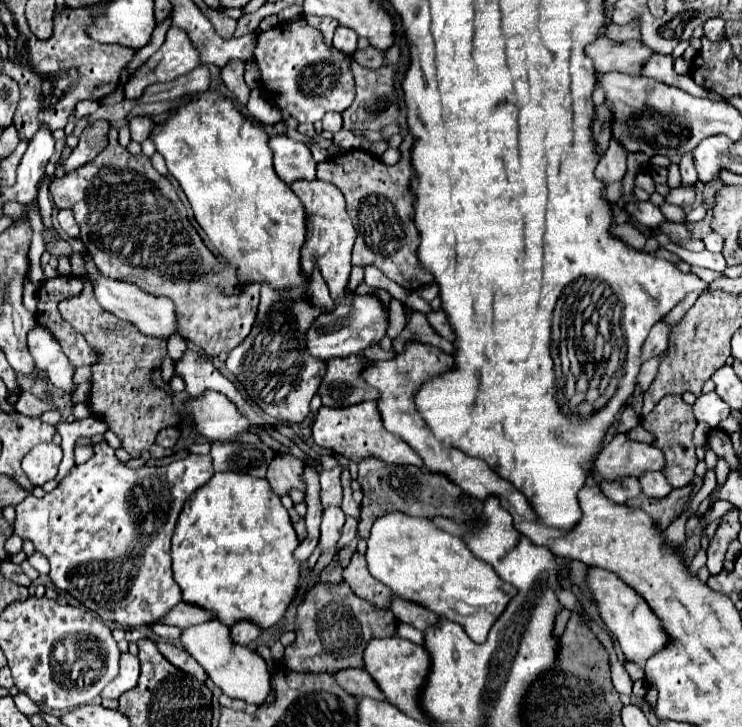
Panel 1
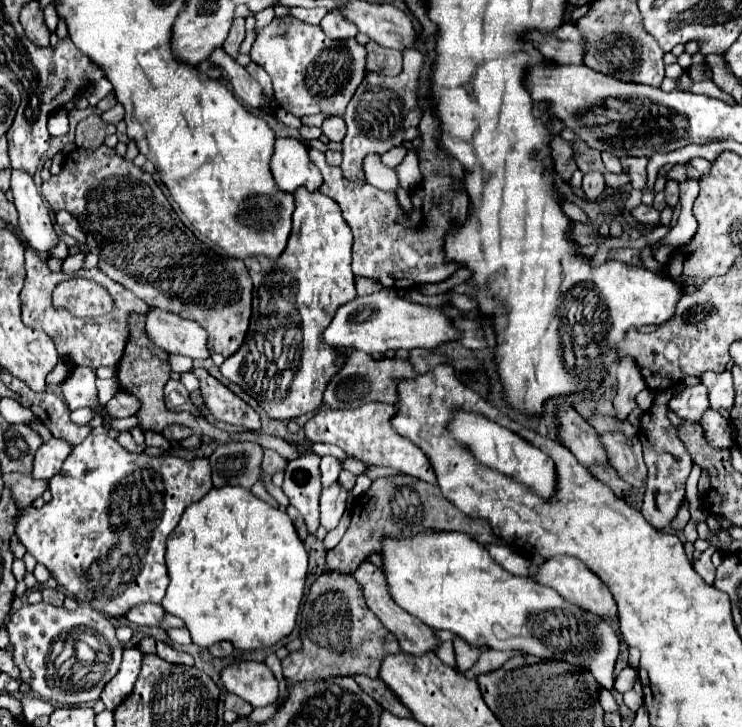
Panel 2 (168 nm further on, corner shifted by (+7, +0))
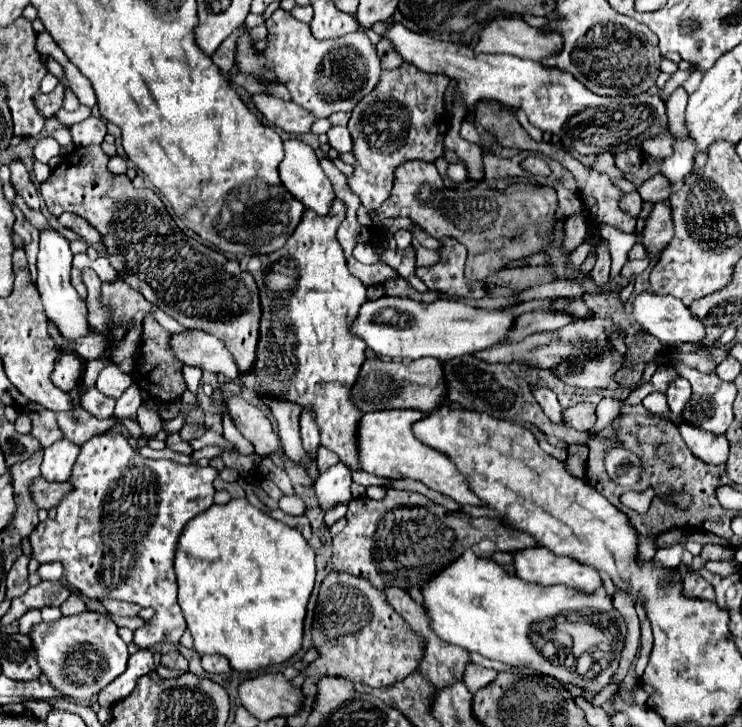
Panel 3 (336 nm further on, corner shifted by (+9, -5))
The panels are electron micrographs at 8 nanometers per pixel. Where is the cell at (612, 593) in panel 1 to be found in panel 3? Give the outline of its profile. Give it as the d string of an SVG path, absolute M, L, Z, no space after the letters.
M527 548L527 550L517 550L515 552L515 570L517 576L541 584L541 586L551 586L551 584L563 584L567 588L593 594L599 586L603 586L601 576L591 568L579 564L577 560L565 558L565 556L555 556L547 552L545 548Z

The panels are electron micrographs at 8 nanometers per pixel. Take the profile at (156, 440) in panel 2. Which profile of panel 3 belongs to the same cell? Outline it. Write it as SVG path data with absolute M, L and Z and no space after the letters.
M141 408L137 412L137 422L145 434L145 438L155 438L161 432L161 418L153 408Z

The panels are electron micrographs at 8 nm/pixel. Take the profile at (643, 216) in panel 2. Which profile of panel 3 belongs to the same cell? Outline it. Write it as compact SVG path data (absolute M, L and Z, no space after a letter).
M631 192L631 194L623 194L623 198L619 200L619 206L623 212L627 212L629 216L637 218L639 212L641 212L641 206L643 206L643 200L637 192Z

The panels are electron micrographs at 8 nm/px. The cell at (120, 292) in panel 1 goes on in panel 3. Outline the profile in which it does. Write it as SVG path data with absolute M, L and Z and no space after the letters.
M187 330L171 334L169 348L183 364L223 374L229 380L235 380L239 376L237 364L233 356L229 356L225 344L203 330Z

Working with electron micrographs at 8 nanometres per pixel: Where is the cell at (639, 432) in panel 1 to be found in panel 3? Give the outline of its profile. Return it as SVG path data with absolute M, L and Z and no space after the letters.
M579 402L573 408L565 408L563 410L563 418L575 430L587 432L595 424L595 420L597 420L597 416L595 416L595 404L591 404L591 402Z

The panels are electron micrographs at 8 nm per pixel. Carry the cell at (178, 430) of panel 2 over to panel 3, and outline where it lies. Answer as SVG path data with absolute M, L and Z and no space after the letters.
M185 424L185 426L181 428L179 436L181 436L183 440L193 440L193 438L201 436L203 432L205 432L205 428L203 428L203 426L197 426L197 424Z

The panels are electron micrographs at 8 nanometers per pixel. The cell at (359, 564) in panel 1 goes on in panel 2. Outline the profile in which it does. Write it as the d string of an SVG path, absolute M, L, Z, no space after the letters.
M363 563L355 573L353 577L361 583L361 589L363 589L363 595L367 599L367 605L369 609L381 619L381 623L399 639L399 645L401 645L401 651L403 653L409 653L409 655L425 655L425 653L435 653L437 647L441 645L441 641L435 637L435 631L429 629L425 623L421 623L417 617L409 615L405 609L401 609L391 593L389 593L389 587L387 587L387 579L383 575L383 571L379 567L375 567L373 563Z

